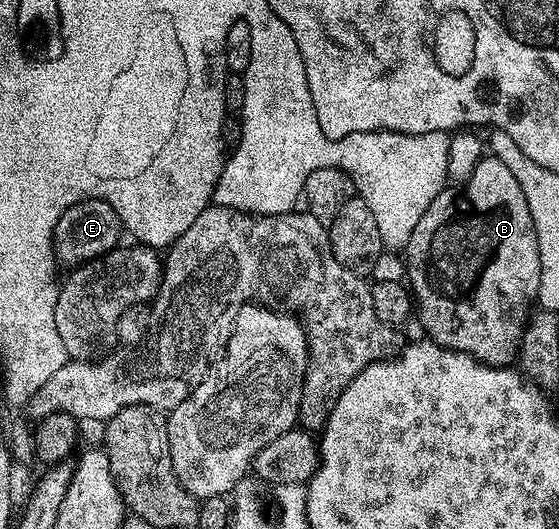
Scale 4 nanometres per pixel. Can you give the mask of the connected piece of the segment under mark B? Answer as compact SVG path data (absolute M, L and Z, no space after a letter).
M484 155L480 159L480 163L476 163L476 167L470 172L466 181L451 184L443 189L440 195L436 195L436 199L432 199L428 211L424 211L424 215L420 215L420 223L416 223L416 227L412 231L410 242L406 244L404 250L404 256L406 256L406 265L410 268L408 285L416 302L416 317L422 320L422 325L426 328L425 336L429 340L448 347L452 351L460 351L470 357L475 357L482 365L508 367L517 362L518 348L522 345L522 332L525 331L526 322L532 316L530 304L533 306L538 299L540 247L536 239L536 227L532 223L532 211L528 211L528 199L524 199L524 191L516 179L516 175L512 175L512 171L508 171L507 165L500 163L498 157Z

